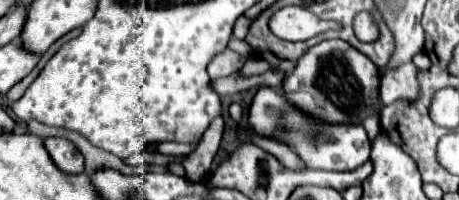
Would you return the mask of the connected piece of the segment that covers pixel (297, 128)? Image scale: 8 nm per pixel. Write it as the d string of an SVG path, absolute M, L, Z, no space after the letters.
M258 88L248 110L248 126L256 136L274 138L290 146L302 158L306 168L348 172L370 158L370 142L360 124L320 124L320 128L312 128L312 120L308 120L304 112L296 112L296 108L284 100L282 88Z

